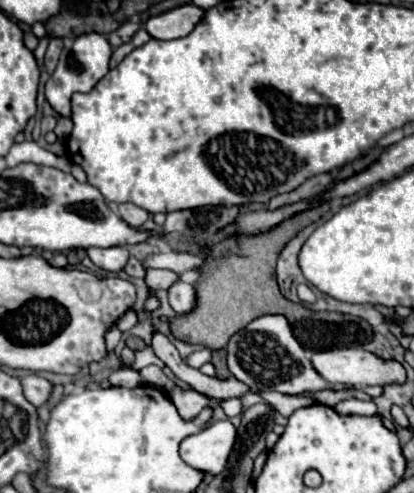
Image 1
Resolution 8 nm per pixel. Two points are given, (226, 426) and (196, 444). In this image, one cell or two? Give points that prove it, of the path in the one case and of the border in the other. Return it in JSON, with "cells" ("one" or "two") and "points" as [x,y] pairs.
{"cells":"one","points":[[211,437]]}

